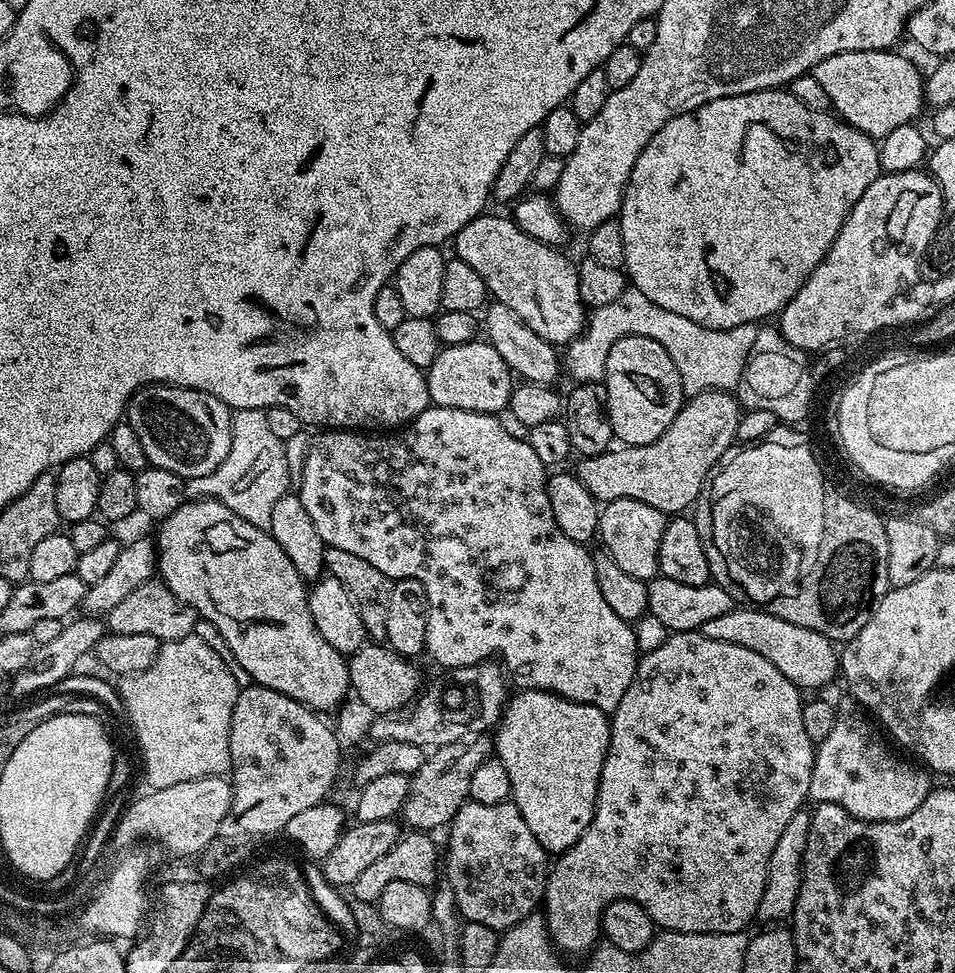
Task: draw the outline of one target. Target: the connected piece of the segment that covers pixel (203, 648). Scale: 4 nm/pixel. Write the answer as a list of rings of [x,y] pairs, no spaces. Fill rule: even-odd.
[[[196,635],[163,641],[152,666],[144,672],[123,677],[119,684],[120,700],[128,711],[128,720],[140,743],[144,776],[153,789],[178,786],[178,782],[190,782],[194,778],[224,776],[231,769],[230,722],[241,687],[235,682],[229,661],[213,647]]]

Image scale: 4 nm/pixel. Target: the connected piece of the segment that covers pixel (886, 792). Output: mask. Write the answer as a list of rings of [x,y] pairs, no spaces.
[[[841,711],[828,736],[817,745],[808,797],[816,804],[840,805],[859,820],[896,821],[904,818],[928,797],[932,789],[929,773],[915,763],[903,763],[896,758],[886,746],[885,737],[873,735],[875,725],[860,716]]]

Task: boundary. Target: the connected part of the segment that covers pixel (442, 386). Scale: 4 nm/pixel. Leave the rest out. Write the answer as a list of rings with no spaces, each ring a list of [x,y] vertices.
[[[477,338],[462,346],[444,346],[426,369],[429,401],[437,408],[503,413],[514,387],[514,374],[494,346]]]

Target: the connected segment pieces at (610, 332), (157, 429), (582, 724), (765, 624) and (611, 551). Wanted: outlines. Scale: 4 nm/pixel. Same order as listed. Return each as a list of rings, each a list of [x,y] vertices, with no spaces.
[[[626,286],[622,294],[614,298],[614,302],[591,309],[584,331],[567,344],[565,352],[568,353],[563,353],[562,364],[576,384],[599,381],[606,354],[610,346],[614,346],[617,336],[645,336],[654,338],[654,342],[658,342],[658,346],[662,346],[662,350],[674,358],[674,366],[678,366],[678,374],[682,378],[685,397],[697,396],[703,392],[732,390],[742,378],[746,362],[752,357],[756,346],[756,329],[756,324],[743,324],[726,330],[698,326],[698,322],[682,318],[682,314],[662,310],[662,306],[658,306],[658,302],[650,302],[642,290]]]
[[[147,384],[140,388],[128,402],[126,423],[138,434],[142,441],[142,450],[146,450],[146,458],[153,468],[170,470],[170,474],[178,474],[185,481],[202,478],[210,474],[230,454],[232,441],[233,409],[214,398],[209,392],[193,388],[179,388],[173,384]]]
[[[520,690],[504,708],[500,723],[494,729],[494,756],[506,766],[506,774],[510,774],[510,800],[521,811],[530,832],[548,854],[565,852],[582,838],[586,826],[590,826],[611,733],[609,717],[598,710],[598,706],[567,700],[552,692]]]
[[[734,606],[726,614],[706,622],[702,629],[704,636],[718,642],[730,642],[734,646],[746,646],[746,650],[762,654],[766,662],[778,666],[778,670],[782,670],[782,674],[786,674],[786,678],[790,678],[790,682],[801,690],[819,690],[837,679],[840,658],[833,641],[814,630],[806,630],[806,626],[794,626],[794,622],[786,622],[763,607],[747,607]]]
[[[630,498],[609,500],[600,509],[600,527],[598,540],[603,551],[607,552],[618,567],[630,578],[638,578],[645,582],[656,579],[660,571],[660,547],[662,534],[666,530],[669,517],[662,510],[654,510],[654,506],[646,506],[646,502],[638,502]]]

